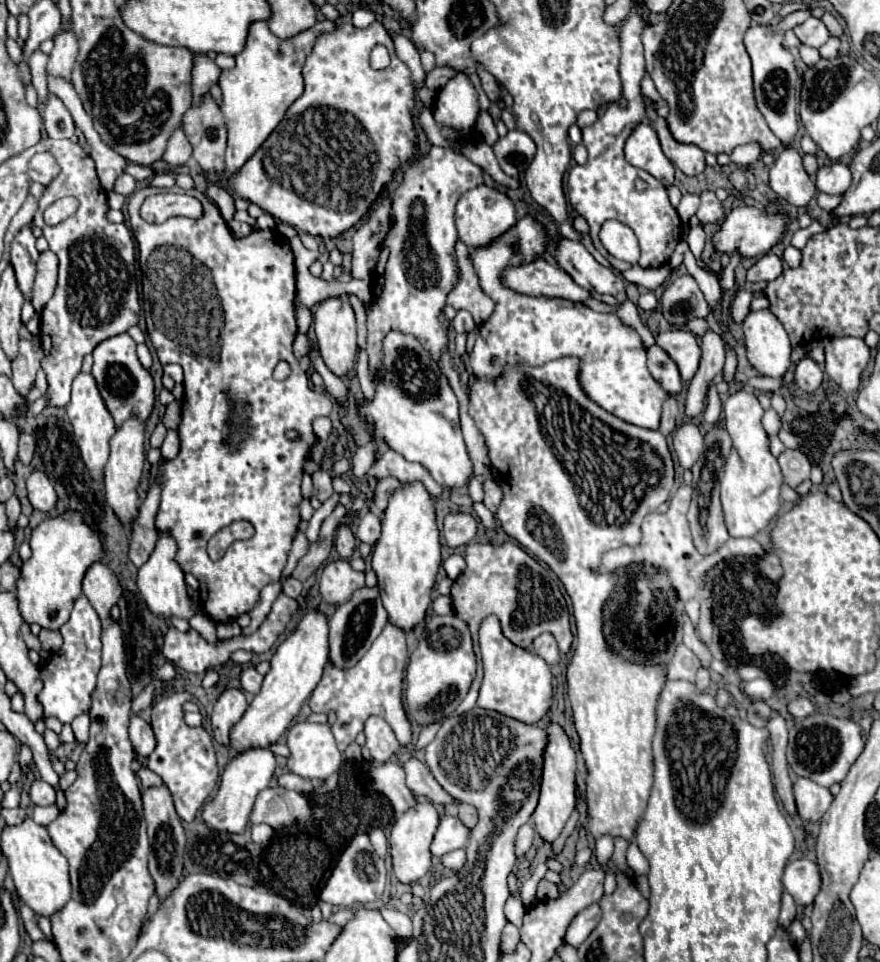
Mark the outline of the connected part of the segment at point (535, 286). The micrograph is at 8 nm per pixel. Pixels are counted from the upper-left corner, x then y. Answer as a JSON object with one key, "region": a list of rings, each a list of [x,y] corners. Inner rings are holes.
{"region":[[[534,260],[524,266],[512,266],[502,274],[502,280],[508,288],[530,296],[554,296],[568,298],[574,302],[586,302],[590,298],[590,292],[578,286],[568,272],[548,264],[546,260]]]}

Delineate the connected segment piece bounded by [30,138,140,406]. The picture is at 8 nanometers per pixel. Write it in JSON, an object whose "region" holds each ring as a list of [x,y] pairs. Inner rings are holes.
{"region":[[[44,138],[36,146],[30,148],[32,156],[36,152],[52,152],[58,158],[58,164],[62,166],[62,172],[58,178],[44,190],[42,198],[38,200],[40,208],[34,216],[34,226],[42,228],[44,238],[50,244],[50,250],[58,256],[60,260],[60,274],[58,274],[58,286],[54,296],[44,308],[44,316],[40,314],[40,340],[44,344],[44,358],[42,358],[42,370],[46,372],[48,378],[48,404],[50,406],[66,406],[70,400],[70,384],[80,372],[82,358],[90,354],[102,340],[124,334],[128,328],[138,324],[138,312],[140,312],[140,300],[138,300],[138,280],[136,280],[136,250],[134,250],[134,240],[130,230],[124,224],[112,224],[106,218],[108,212],[108,198],[104,188],[98,184],[96,168],[92,156],[76,142],[72,140],[52,140]],[[64,196],[74,196],[82,204],[82,210],[78,210],[74,216],[64,220],[58,226],[46,226],[42,220],[44,210],[58,198]]]}

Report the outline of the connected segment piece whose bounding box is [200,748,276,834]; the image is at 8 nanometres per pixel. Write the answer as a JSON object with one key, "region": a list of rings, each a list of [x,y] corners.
{"region":[[[256,748],[256,750],[246,750],[242,754],[234,754],[222,774],[220,788],[212,802],[202,806],[202,820],[210,830],[216,832],[230,832],[230,834],[242,834],[246,826],[250,824],[250,812],[254,806],[254,800],[260,790],[268,788],[274,776],[276,760],[270,750]]]}

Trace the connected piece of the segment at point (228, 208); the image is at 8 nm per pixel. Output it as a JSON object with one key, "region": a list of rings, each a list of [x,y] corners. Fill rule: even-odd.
{"region":[[[210,183],[206,186],[206,196],[216,202],[216,206],[220,208],[222,218],[226,222],[230,222],[232,216],[234,216],[234,198],[232,198],[232,192],[228,192],[224,187],[218,187]]]}

